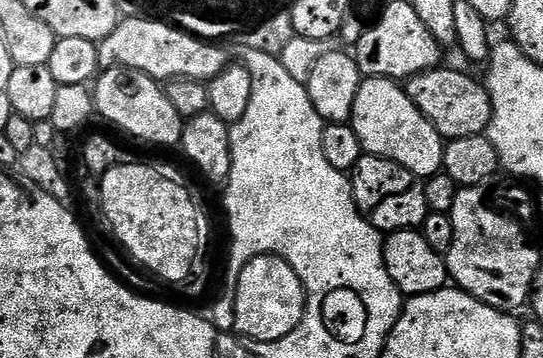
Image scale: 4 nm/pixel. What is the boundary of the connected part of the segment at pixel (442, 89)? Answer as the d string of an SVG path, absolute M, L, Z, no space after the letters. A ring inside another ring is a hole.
M440 65L430 71L423 71L406 80L407 96L425 113L425 117L442 135L450 141L461 137L473 137L486 132L491 120L491 98L486 86L463 71L450 71L446 65Z

